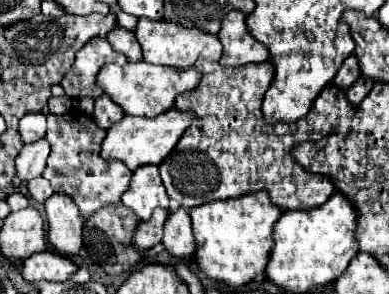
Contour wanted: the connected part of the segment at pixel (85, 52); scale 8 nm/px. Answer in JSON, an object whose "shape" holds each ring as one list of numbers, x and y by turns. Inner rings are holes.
{"shape":[[91,39,89,43,85,43,75,57,73,67,65,73,61,87,65,89,65,93,69,97,99,97,103,91,99,91,99,87,95,85,95,77,99,73,99,69,109,61,113,61,117,53,107,45,105,39]]}

